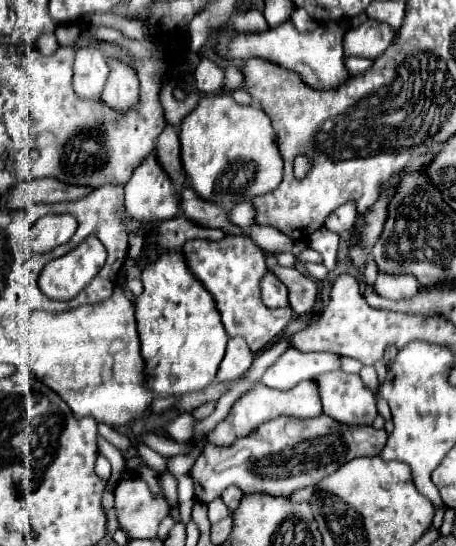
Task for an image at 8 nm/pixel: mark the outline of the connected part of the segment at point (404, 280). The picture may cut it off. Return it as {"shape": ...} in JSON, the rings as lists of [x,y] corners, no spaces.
{"shape":[[[379,273],[375,281],[375,291],[387,299],[407,299],[415,295],[419,289],[419,283],[411,275],[389,275]]]}

